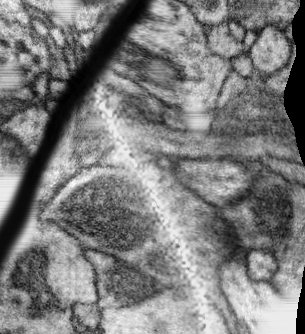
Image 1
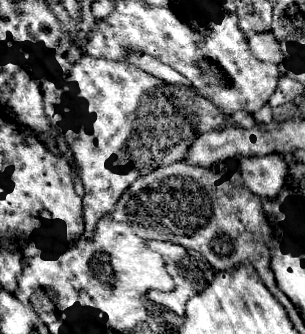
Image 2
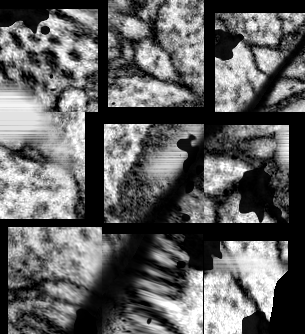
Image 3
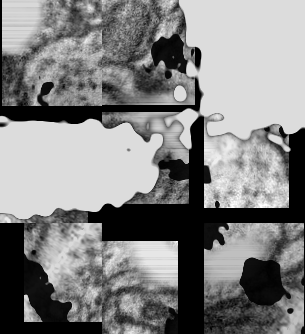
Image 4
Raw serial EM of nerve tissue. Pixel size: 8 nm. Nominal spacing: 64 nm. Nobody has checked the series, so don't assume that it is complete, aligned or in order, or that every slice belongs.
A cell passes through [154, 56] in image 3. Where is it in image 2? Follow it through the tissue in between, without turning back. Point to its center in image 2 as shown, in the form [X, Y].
[149, 64]

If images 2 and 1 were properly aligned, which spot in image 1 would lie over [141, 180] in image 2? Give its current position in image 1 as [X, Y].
[79, 179]

